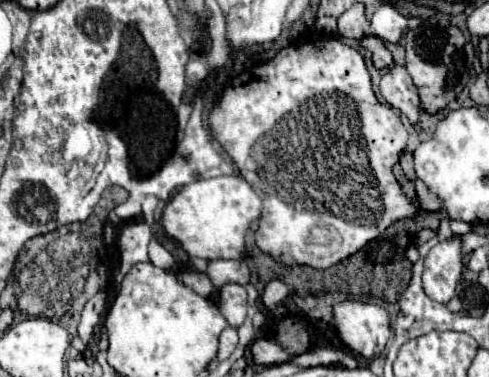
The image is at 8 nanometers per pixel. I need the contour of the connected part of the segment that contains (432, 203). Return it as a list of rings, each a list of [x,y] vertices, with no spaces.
[[[416,179],[416,181],[414,181],[414,187],[416,187],[416,197],[418,197],[418,207],[420,207],[422,211],[428,211],[428,213],[440,211],[440,201],[438,201],[438,197],[434,197],[434,193],[430,193],[422,181]]]

